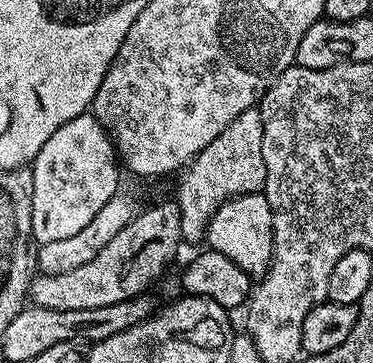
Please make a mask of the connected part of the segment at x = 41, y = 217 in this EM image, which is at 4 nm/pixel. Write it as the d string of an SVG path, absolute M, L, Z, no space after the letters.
M84 113L65 121L30 164L33 173L33 225L31 238L42 245L81 233L120 190L121 172L115 146L94 115Z

